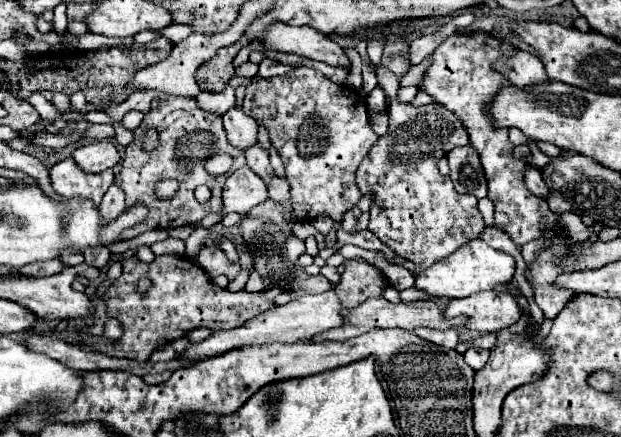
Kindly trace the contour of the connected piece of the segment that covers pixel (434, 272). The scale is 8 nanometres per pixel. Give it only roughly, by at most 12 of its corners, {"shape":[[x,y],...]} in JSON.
{"shape":[[470,240],[416,276],[432,298],[466,298],[514,276],[514,258]]}

